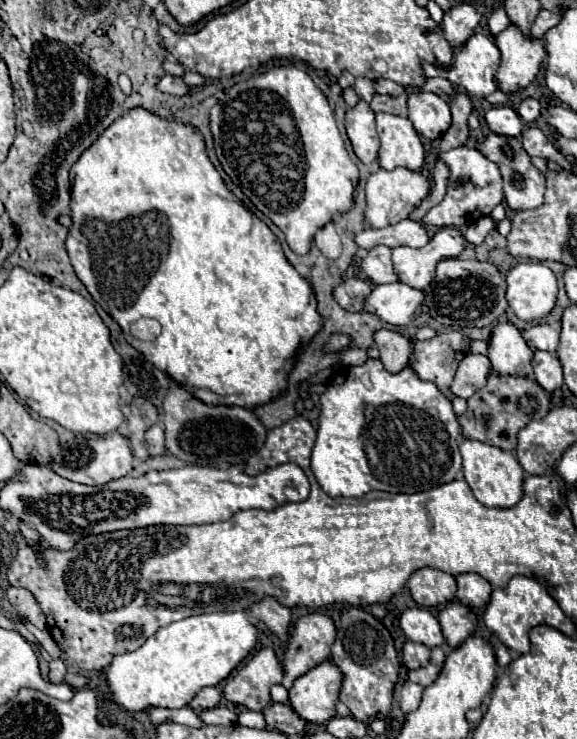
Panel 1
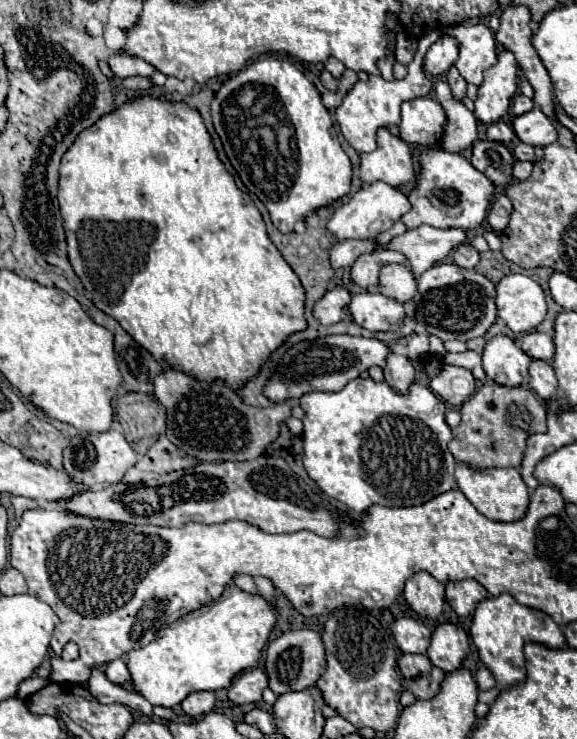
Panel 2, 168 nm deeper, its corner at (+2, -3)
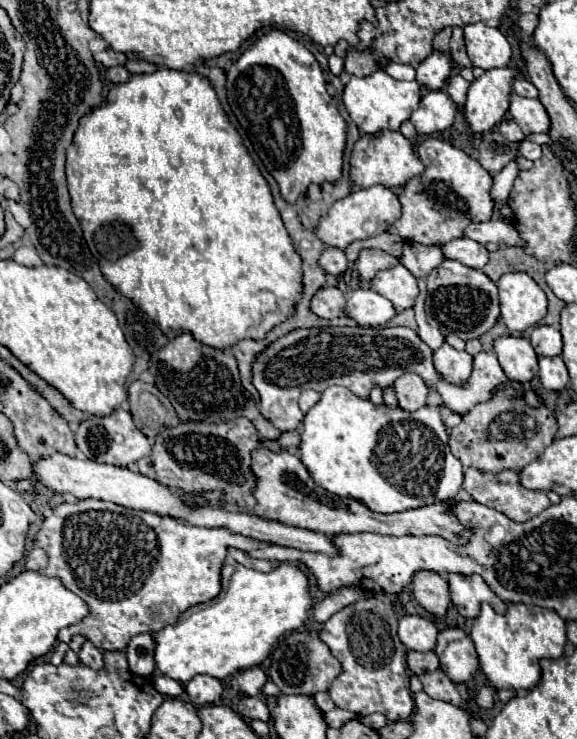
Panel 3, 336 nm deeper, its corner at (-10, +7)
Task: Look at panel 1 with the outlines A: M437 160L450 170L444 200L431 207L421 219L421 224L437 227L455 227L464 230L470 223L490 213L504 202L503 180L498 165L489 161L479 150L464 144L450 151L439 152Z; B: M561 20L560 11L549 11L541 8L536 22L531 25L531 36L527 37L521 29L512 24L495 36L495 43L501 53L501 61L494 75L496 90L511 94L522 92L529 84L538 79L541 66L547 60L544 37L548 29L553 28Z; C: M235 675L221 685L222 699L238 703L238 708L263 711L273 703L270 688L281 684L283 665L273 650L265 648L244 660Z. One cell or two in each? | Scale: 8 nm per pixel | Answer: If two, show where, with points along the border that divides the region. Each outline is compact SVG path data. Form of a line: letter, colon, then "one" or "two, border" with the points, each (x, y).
A: one
B: one
C: one

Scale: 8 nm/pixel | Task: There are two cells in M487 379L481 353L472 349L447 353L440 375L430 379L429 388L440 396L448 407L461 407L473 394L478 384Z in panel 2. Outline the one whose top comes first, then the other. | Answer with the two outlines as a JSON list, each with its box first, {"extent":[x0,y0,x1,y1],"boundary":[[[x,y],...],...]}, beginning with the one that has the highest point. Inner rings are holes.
[{"extent":[445,349,487,383],"boundary":[[[466,349],[465,352],[460,353],[447,353],[445,355],[445,363],[470,370],[479,383],[487,379],[483,368],[482,355],[472,349]]]},{"extent":[429,363,479,407],"boundary":[[[444,363],[440,375],[430,379],[429,388],[440,396],[448,407],[461,407],[476,393],[479,382],[466,368]]]}]

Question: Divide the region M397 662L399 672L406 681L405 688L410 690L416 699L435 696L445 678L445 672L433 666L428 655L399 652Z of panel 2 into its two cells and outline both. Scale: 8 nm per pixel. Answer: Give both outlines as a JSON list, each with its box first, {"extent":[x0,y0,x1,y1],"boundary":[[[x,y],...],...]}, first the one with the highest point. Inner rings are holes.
[{"extent":[397,652,433,681],"boundary":[[[399,652],[397,666],[404,681],[418,676],[427,676],[433,667],[430,658],[425,654],[410,654]]]},{"extent":[405,666,445,699],"boundary":[[[433,666],[427,676],[418,676],[417,678],[406,680],[405,688],[410,690],[416,696],[416,699],[427,699],[435,696],[444,678],[445,672],[437,668],[437,666]]]}]

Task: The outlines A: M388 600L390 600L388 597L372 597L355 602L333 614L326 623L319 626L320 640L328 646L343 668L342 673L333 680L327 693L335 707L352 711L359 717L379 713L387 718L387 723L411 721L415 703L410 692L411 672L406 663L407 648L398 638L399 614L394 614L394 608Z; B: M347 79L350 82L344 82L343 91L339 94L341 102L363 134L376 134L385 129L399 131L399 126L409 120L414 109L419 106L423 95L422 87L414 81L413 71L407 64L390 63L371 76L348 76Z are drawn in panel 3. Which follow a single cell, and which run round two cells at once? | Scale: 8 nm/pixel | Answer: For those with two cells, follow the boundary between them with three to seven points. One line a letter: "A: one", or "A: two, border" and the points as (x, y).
A: one
B: two, border (384, 68), (395, 79), (412, 79)

